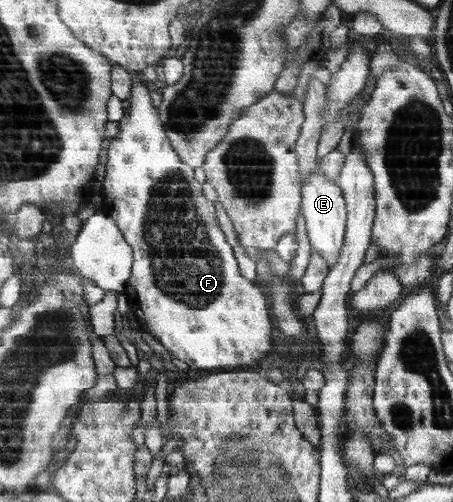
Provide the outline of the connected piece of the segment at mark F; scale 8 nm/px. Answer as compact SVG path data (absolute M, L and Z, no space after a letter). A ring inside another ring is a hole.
M140 77L133 79L132 95L127 101L127 112L124 119L120 121L119 132L111 140L111 144L106 154L106 170L103 185L103 203L104 209L109 217L115 219L119 229L123 230L124 236L129 245L133 249L135 255L135 263L133 265L133 275L129 281L127 291L124 293L128 299L128 304L133 315L137 319L137 323L141 331L150 333L159 343L172 355L176 355L176 359L182 360L190 369L222 369L222 367L240 367L240 365L255 365L266 357L268 351L272 349L272 335L274 335L274 325L272 325L272 317L270 317L270 305L264 293L260 291L261 285L254 285L252 281L248 281L242 276L239 261L236 258L233 246L227 241L224 230L216 219L216 209L214 202L204 197L202 184L194 179L194 168L190 167L171 144L167 134L167 128L161 120L159 109L152 103L150 99L150 89L146 83L144 84Z

